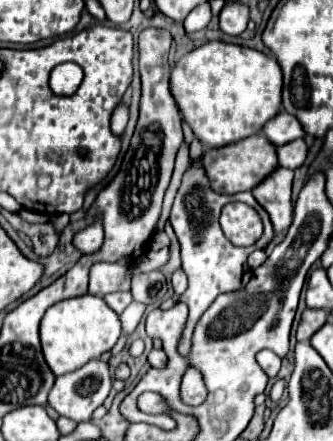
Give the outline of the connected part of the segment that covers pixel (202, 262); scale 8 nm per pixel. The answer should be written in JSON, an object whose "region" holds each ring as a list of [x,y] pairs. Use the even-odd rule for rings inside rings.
{"region":[[[201,158],[193,160],[189,164],[189,168],[183,174],[181,186],[177,190],[173,208],[171,208],[171,218],[169,218],[179,244],[181,244],[181,258],[183,258],[183,270],[189,278],[189,288],[187,292],[179,298],[183,304],[189,306],[189,318],[187,318],[187,326],[183,330],[181,336],[181,344],[179,344],[179,352],[183,356],[189,356],[189,346],[191,346],[191,336],[193,330],[199,322],[199,318],[203,316],[203,312],[211,306],[211,302],[223,294],[223,292],[235,292],[241,288],[243,282],[243,274],[247,270],[247,256],[257,250],[257,248],[265,248],[267,242],[273,238],[273,226],[269,220],[269,214],[259,206],[259,202],[253,198],[251,192],[243,192],[243,194],[235,194],[235,196],[227,196],[227,194],[217,194],[211,186],[209,186],[209,176],[205,174],[205,168],[201,168]],[[233,200],[241,200],[251,204],[258,212],[263,226],[265,226],[265,234],[251,246],[251,248],[239,248],[239,246],[231,246],[231,242],[223,236],[223,230],[219,226],[219,212],[227,202]]]}

